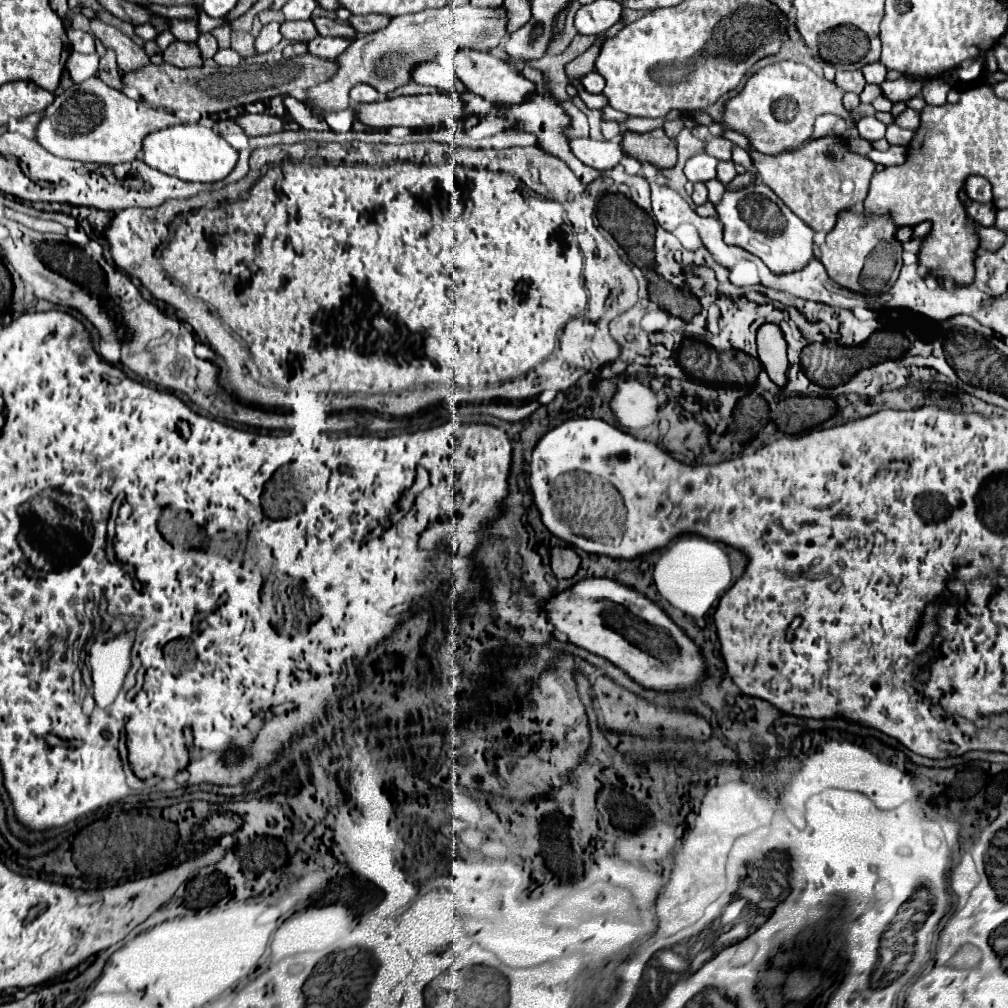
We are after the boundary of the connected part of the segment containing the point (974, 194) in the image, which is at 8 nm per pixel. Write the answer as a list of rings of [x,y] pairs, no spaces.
[[[968,176],[968,180],[966,180],[966,194],[968,194],[970,200],[980,202],[980,204],[992,202],[992,186],[982,176]]]

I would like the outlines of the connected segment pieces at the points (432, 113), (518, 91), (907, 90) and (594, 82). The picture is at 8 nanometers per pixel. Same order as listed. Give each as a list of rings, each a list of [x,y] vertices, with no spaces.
[[[438,92],[438,94],[398,96],[398,98],[388,98],[384,102],[372,102],[372,104],[358,104],[356,114],[358,114],[358,120],[370,128],[404,126],[404,128],[412,128],[412,130],[416,130],[416,128],[424,130],[424,128],[432,128],[436,124],[442,124],[446,120],[462,122],[462,118],[466,116],[466,104],[452,94]]]
[[[460,50],[460,54],[456,54],[454,70],[470,92],[474,92],[474,94],[478,94],[478,96],[482,96],[484,100],[490,100],[490,102],[516,104],[516,102],[524,100],[534,90],[534,84],[528,82],[524,76],[520,76],[520,72],[510,62],[504,62],[504,60],[500,60],[500,58],[496,58],[488,52]]]
[[[902,76],[897,80],[888,80],[880,85],[882,92],[891,102],[908,101],[917,96],[922,88],[923,81]]]
[[[592,70],[590,74],[586,74],[586,76],[582,78],[582,84],[584,84],[584,88],[586,88],[590,94],[602,94],[602,90],[604,90],[604,78],[602,78],[596,70]]]

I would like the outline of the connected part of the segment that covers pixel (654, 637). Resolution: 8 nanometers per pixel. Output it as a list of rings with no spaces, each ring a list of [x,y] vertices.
[[[582,578],[572,588],[544,600],[542,614],[556,630],[564,632],[572,644],[614,662],[644,688],[676,690],[676,688],[690,688],[696,680],[704,680],[706,664],[700,656],[698,646],[684,634],[682,628],[678,628],[668,618],[664,610],[660,610],[658,604],[654,604],[650,598],[646,598],[632,586],[620,584],[610,578]]]

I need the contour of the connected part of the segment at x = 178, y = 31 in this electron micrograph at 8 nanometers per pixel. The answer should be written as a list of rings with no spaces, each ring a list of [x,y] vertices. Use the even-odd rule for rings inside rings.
[[[186,18],[186,20],[168,20],[170,32],[176,36],[176,40],[184,42],[196,42],[200,36],[198,18]]]

